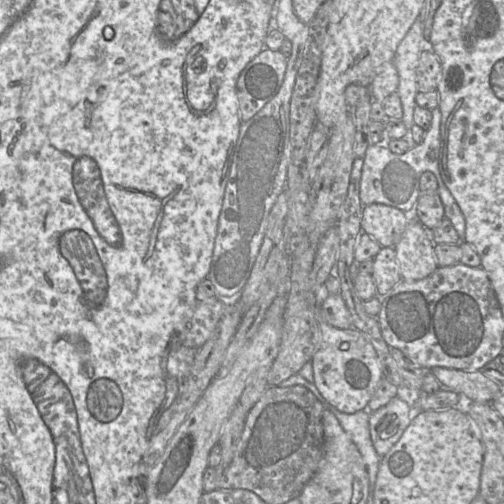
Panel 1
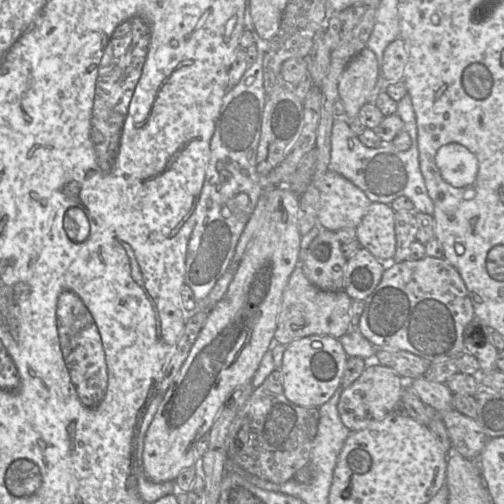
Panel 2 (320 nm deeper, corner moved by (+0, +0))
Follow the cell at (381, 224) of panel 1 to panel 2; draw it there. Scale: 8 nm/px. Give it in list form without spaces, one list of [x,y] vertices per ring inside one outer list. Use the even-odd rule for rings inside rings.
[[[315,168],[312,184],[320,192],[318,226],[326,230],[356,228],[372,203],[361,189],[332,170],[316,175]]]

